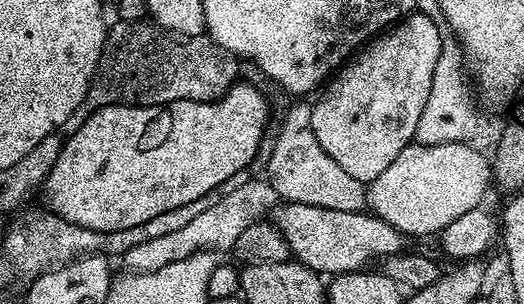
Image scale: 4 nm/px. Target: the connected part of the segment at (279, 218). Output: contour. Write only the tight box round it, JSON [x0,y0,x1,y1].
[270,202,406,278]

